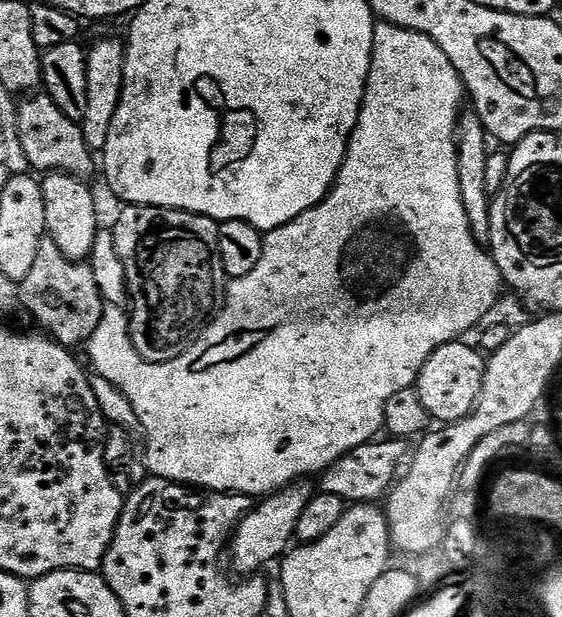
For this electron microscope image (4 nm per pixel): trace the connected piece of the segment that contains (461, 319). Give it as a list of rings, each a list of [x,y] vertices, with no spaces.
[[[380,22],[373,37],[371,68],[363,94],[363,108],[355,131],[351,134],[347,158],[337,173],[334,187],[316,207],[301,213],[301,217],[292,223],[286,223],[263,235],[261,261],[257,261],[257,266],[250,273],[245,273],[245,277],[230,280],[226,284],[221,310],[204,326],[187,352],[178,359],[164,363],[145,361],[131,340],[128,312],[122,306],[104,306],[101,325],[97,325],[93,337],[87,340],[85,350],[91,354],[94,374],[113,381],[113,385],[117,385],[117,389],[129,397],[133,413],[141,417],[143,435],[147,441],[147,467],[154,478],[172,479],[174,483],[190,485],[195,489],[266,497],[304,477],[311,477],[307,475],[314,471],[322,473],[342,455],[357,449],[357,445],[372,442],[378,436],[375,434],[384,430],[383,418],[389,397],[401,389],[409,389],[418,384],[425,361],[429,361],[438,347],[462,340],[466,331],[478,328],[481,317],[493,309],[494,303],[500,299],[501,276],[494,259],[473,237],[469,229],[469,217],[465,217],[465,205],[461,201],[455,141],[461,108],[464,106],[462,103],[465,103],[465,88],[457,69],[453,69],[449,57],[441,53],[439,46],[428,35]]]

